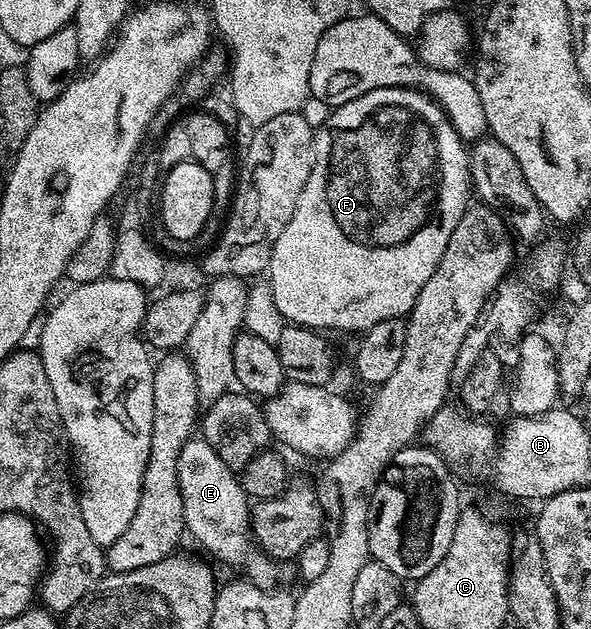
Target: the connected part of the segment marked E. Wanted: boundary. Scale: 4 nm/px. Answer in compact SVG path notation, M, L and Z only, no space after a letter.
M193 437L182 445L182 453L178 457L178 485L182 493L184 506L184 525L189 536L193 535L212 555L217 555L224 563L232 567L241 567L243 574L251 582L261 585L271 584L271 579L280 575L281 564L275 559L269 559L263 551L254 546L254 536L250 530L250 500L244 493L237 472L232 471L218 453L203 437Z

